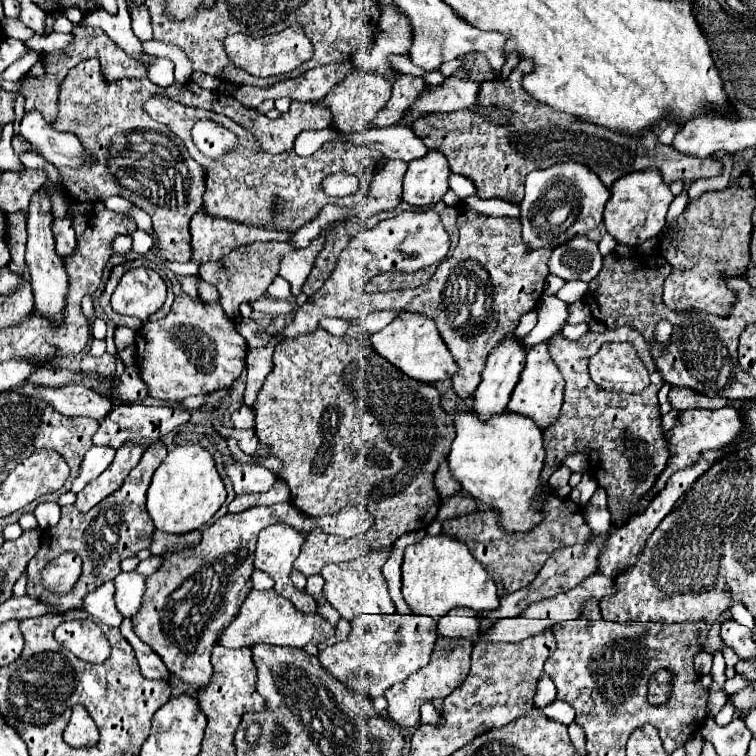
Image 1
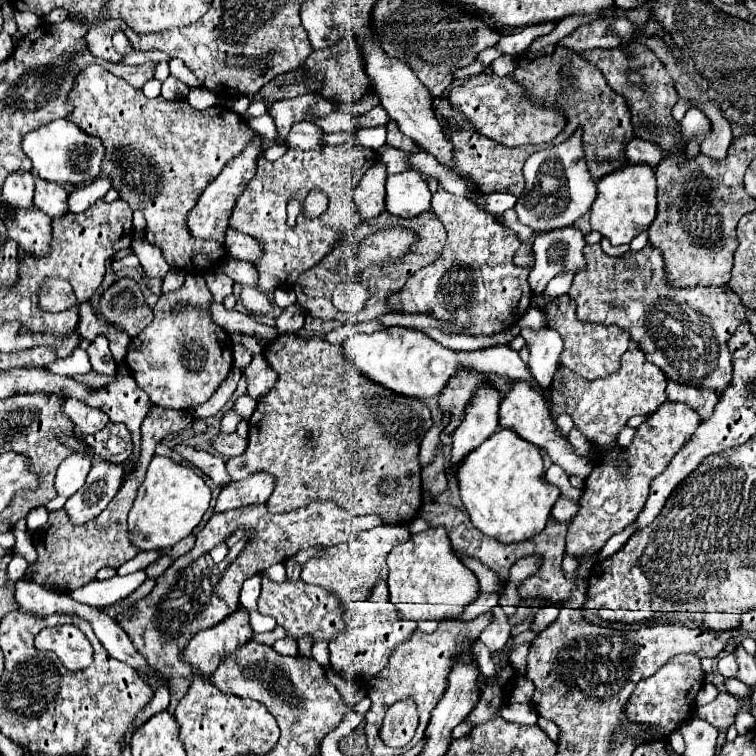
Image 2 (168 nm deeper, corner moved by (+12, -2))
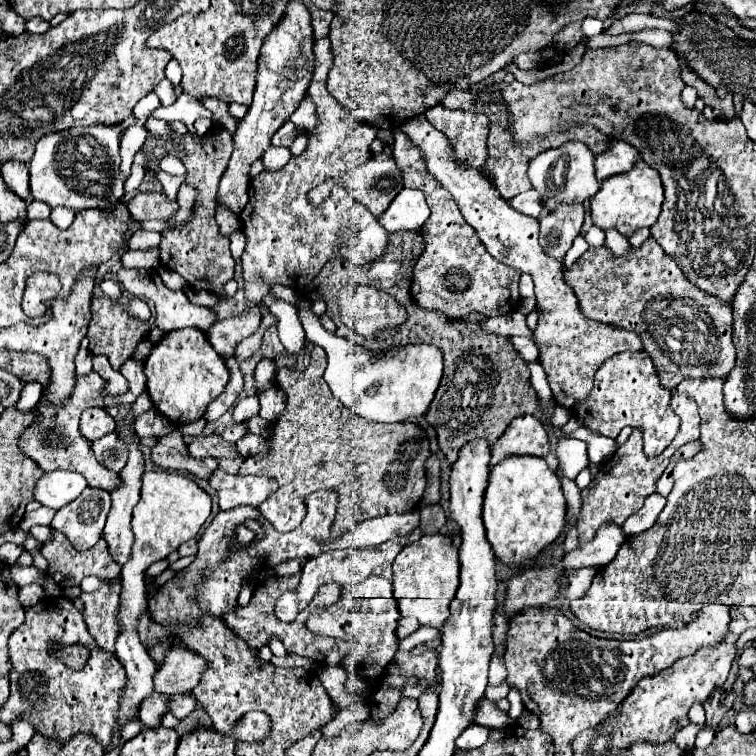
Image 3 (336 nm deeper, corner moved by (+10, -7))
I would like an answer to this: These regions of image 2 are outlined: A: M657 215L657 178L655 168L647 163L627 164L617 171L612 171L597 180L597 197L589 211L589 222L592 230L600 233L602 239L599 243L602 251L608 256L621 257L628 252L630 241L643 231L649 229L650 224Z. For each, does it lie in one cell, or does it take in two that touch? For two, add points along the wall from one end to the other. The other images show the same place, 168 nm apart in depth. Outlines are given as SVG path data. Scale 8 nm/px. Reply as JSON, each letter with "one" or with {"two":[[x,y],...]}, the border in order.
{"A":{"two":[[602,238],[606,238],[614,245],[627,244]]}}

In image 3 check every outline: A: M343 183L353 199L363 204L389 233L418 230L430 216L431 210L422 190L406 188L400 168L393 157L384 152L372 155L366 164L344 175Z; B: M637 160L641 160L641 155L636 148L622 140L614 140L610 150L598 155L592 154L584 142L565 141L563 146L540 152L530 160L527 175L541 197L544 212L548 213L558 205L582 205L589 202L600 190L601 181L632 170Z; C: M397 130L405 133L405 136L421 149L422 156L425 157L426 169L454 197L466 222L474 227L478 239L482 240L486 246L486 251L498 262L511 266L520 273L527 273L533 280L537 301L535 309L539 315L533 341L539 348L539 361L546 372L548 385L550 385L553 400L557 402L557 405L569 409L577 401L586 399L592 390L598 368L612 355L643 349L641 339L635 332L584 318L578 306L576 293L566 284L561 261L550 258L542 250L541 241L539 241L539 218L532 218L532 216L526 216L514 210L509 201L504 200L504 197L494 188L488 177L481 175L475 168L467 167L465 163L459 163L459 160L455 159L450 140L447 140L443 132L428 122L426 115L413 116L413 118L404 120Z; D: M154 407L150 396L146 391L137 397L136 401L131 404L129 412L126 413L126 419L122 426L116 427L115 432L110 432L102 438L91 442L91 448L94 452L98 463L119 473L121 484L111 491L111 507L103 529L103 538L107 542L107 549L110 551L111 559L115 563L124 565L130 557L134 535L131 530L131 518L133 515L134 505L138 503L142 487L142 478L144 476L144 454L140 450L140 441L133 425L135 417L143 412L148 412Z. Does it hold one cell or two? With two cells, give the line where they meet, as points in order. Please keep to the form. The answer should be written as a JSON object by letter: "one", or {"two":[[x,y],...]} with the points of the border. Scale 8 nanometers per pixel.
{"A":{"two":[[404,186],[391,200],[378,219]]},"B":{"two":[[595,155],[595,175],[601,180]]},"C":"one","D":{"two":[[114,432],[121,437],[128,450],[126,463],[118,472]]}}

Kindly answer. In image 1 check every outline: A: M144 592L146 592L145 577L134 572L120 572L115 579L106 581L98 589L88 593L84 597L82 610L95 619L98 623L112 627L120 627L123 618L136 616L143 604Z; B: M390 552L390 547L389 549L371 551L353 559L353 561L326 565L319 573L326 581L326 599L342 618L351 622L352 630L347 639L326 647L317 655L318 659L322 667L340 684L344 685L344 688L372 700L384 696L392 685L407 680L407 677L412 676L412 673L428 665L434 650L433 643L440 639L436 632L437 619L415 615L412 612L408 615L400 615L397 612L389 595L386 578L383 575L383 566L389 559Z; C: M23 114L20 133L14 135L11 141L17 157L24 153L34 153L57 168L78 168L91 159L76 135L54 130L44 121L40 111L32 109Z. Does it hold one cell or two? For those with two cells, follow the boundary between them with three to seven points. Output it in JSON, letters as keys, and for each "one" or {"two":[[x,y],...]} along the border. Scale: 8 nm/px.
{"A":{"two":[[113,580],[115,587],[113,594],[114,604],[122,618]]},"B":{"two":[[396,612],[361,613],[350,621]]},"C":{"two":[[19,133],[30,142],[37,153]]}}

